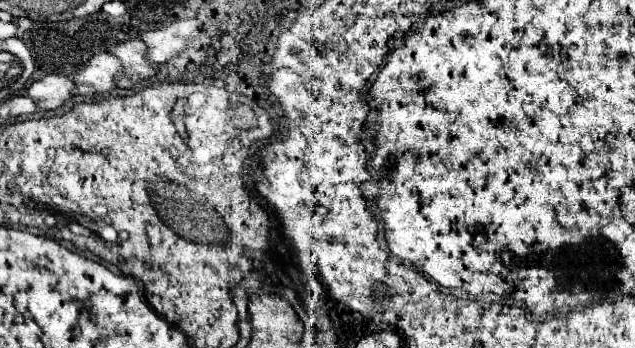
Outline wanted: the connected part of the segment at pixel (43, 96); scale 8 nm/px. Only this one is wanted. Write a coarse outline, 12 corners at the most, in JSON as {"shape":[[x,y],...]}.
{"shape":[[50,74],[24,94],[40,110],[56,110],[72,96],[70,78]]}

